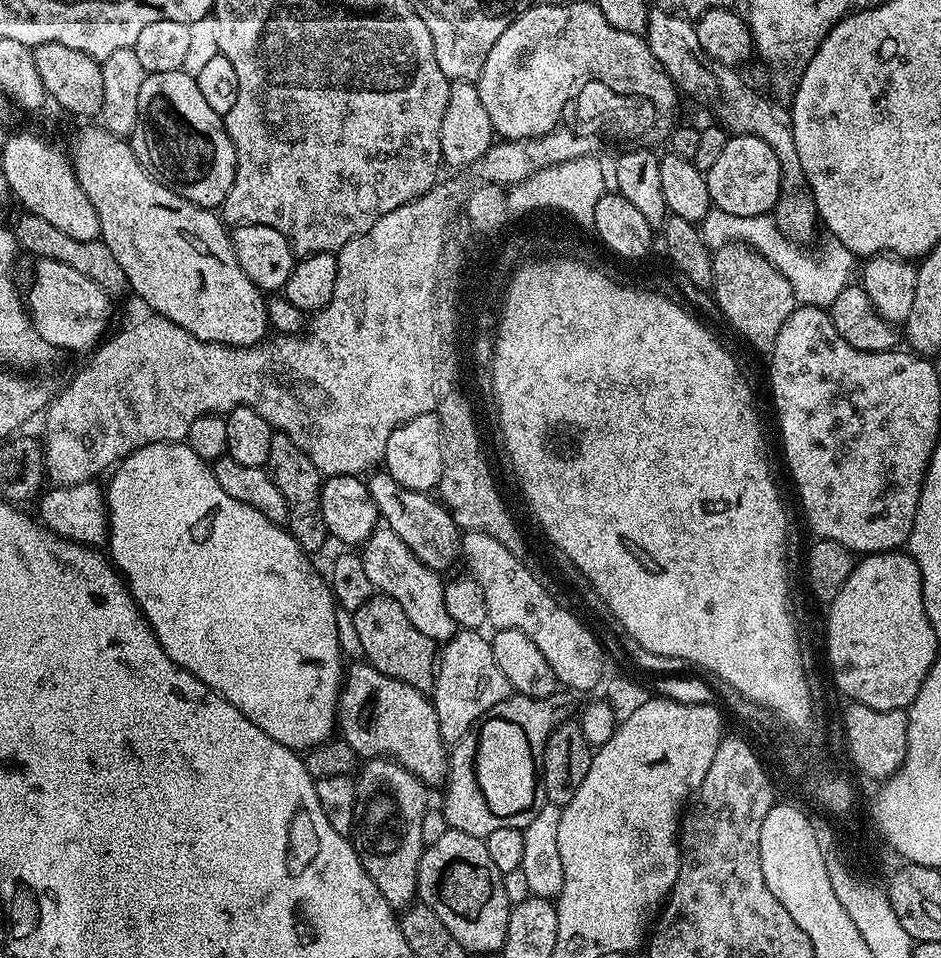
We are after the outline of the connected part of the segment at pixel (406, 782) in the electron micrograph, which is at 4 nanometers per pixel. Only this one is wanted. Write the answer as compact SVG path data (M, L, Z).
M372 758L365 764L355 777L356 824L350 839L382 898L392 909L403 910L417 899L418 862L426 847L422 842L422 818L430 801L424 793L425 784L395 760Z

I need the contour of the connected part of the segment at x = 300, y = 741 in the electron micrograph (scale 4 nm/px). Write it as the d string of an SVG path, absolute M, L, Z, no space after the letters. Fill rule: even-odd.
M161 442L142 446L134 450L111 473L112 481L106 484L106 503L108 505L108 539L106 552L116 571L124 577L128 585L128 593L140 607L140 613L148 619L148 625L156 631L162 650L182 670L194 674L208 688L212 688L219 696L224 696L262 734L270 734L274 742L282 742L282 746L293 750L307 750L324 743L337 731L338 705L340 702L340 685L346 671L346 660L340 657L340 628L336 625L338 605L332 597L331 587L323 575L316 573L311 564L309 553L298 546L296 539L288 533L287 527L267 520L254 506L246 506L246 502L238 502L238 498L230 498L222 486L210 478L210 468L201 462L198 454L190 450L186 442Z

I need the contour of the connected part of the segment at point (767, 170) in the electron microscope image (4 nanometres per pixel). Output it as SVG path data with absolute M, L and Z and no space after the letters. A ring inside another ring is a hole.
M729 135L721 156L706 173L712 207L742 218L766 216L780 200L778 154L762 138Z

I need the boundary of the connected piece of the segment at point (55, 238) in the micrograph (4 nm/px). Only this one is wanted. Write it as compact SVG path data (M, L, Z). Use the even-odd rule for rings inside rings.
M21 211L19 215L16 224L11 225L11 229L16 236L17 245L23 251L25 248L32 258L62 262L64 265L72 267L73 270L78 270L78 274L86 274L86 278L90 278L94 282L98 282L98 286L102 286L102 290L107 296L119 298L123 292L129 291L128 279L122 266L118 266L114 254L110 254L110 250L105 246L103 240L78 242L78 238L69 238L67 234L62 234L62 230L54 230L52 223L38 218L38 214Z

